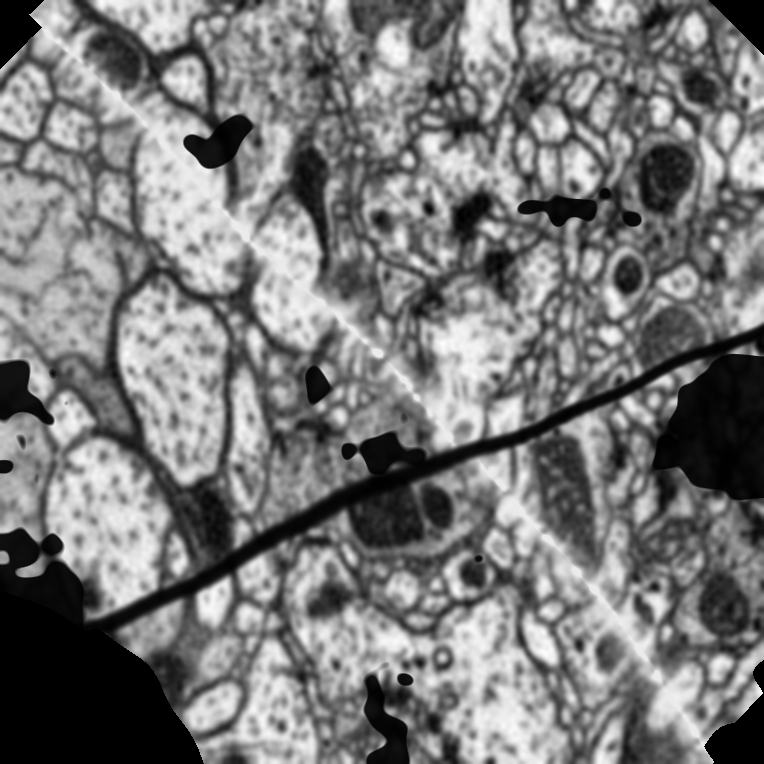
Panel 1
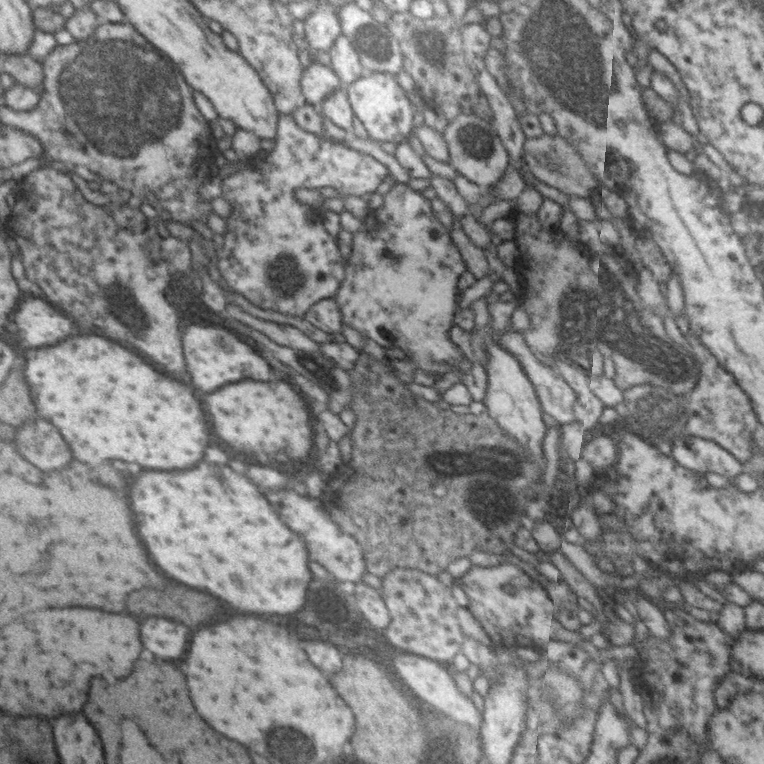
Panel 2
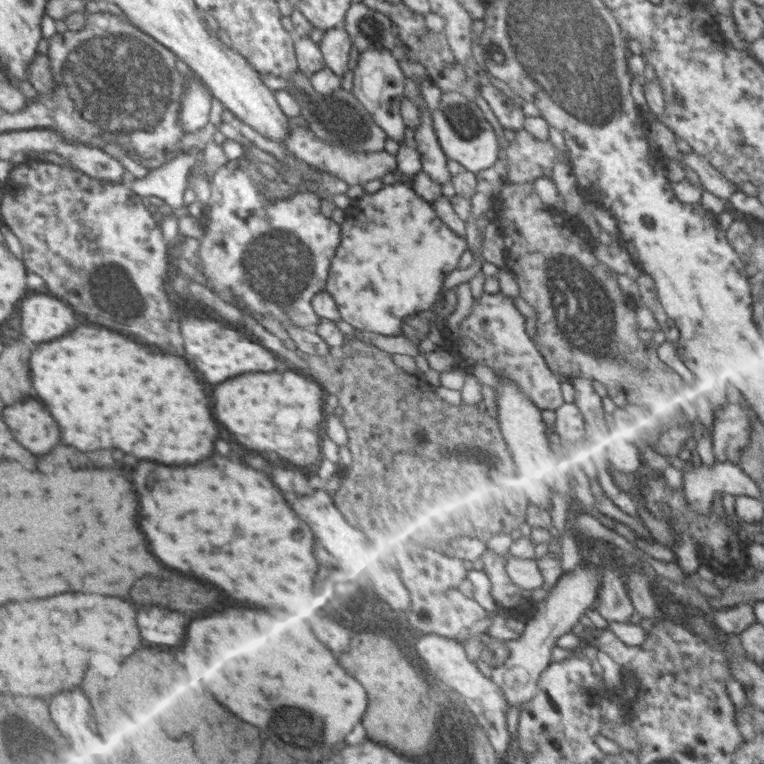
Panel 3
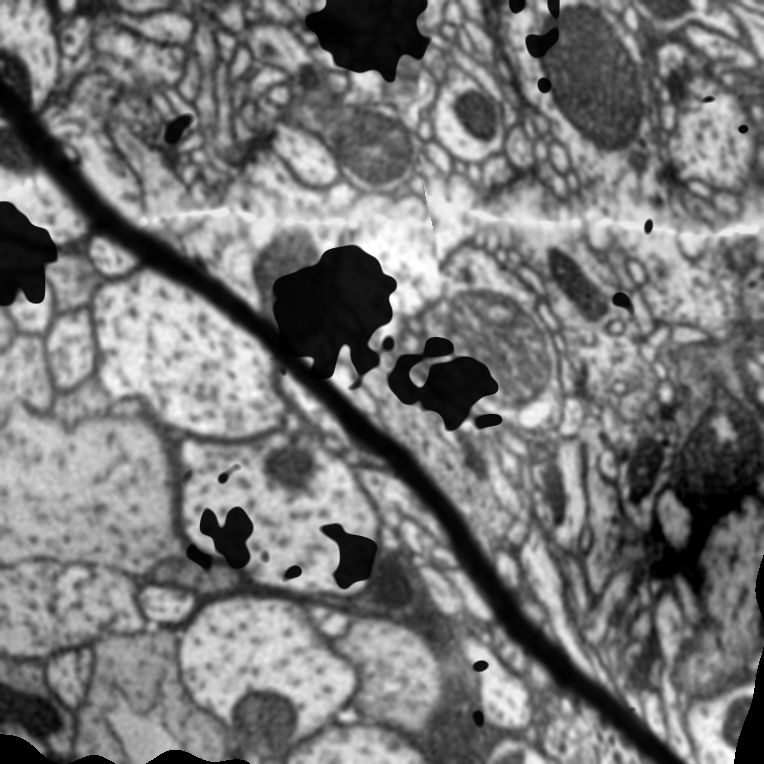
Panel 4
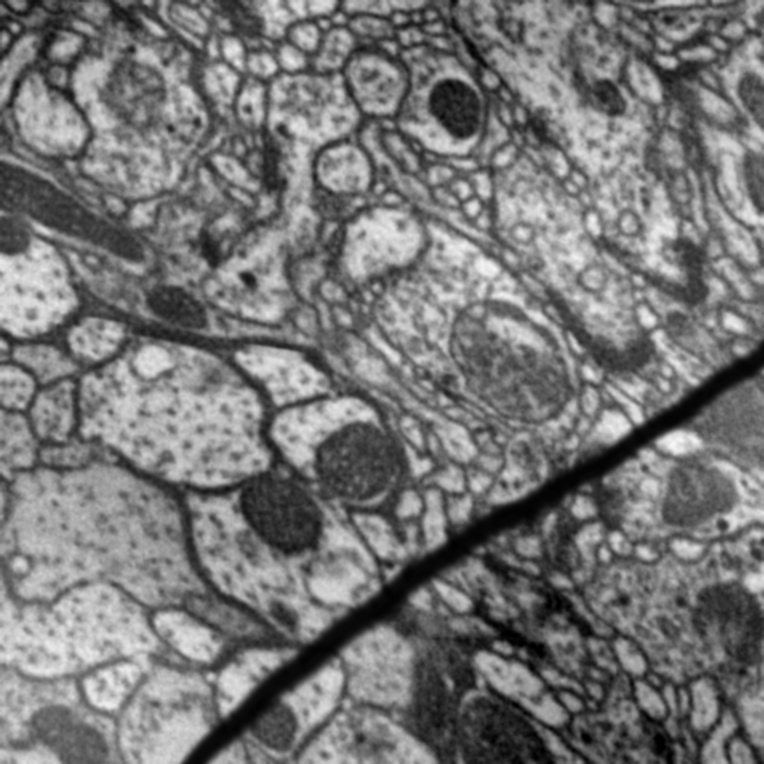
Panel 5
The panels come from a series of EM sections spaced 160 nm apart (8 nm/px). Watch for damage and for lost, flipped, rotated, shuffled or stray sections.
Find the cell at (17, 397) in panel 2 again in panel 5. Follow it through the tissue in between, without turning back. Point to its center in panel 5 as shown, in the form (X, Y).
(48, 363)

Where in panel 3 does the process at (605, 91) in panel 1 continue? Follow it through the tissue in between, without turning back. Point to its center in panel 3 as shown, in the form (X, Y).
(336, 46)

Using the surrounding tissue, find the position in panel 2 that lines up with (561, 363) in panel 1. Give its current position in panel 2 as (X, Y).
(489, 255)

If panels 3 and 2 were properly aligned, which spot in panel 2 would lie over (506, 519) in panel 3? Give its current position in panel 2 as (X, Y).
(497, 541)

